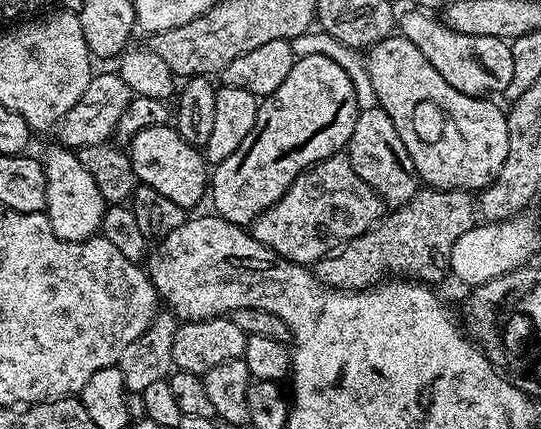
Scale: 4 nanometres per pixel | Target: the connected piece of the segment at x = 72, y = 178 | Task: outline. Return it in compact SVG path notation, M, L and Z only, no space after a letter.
M61 146L50 148L44 155L44 167L48 182L45 213L56 238L86 240L90 236L99 235L108 205L95 179L81 164L77 151Z

